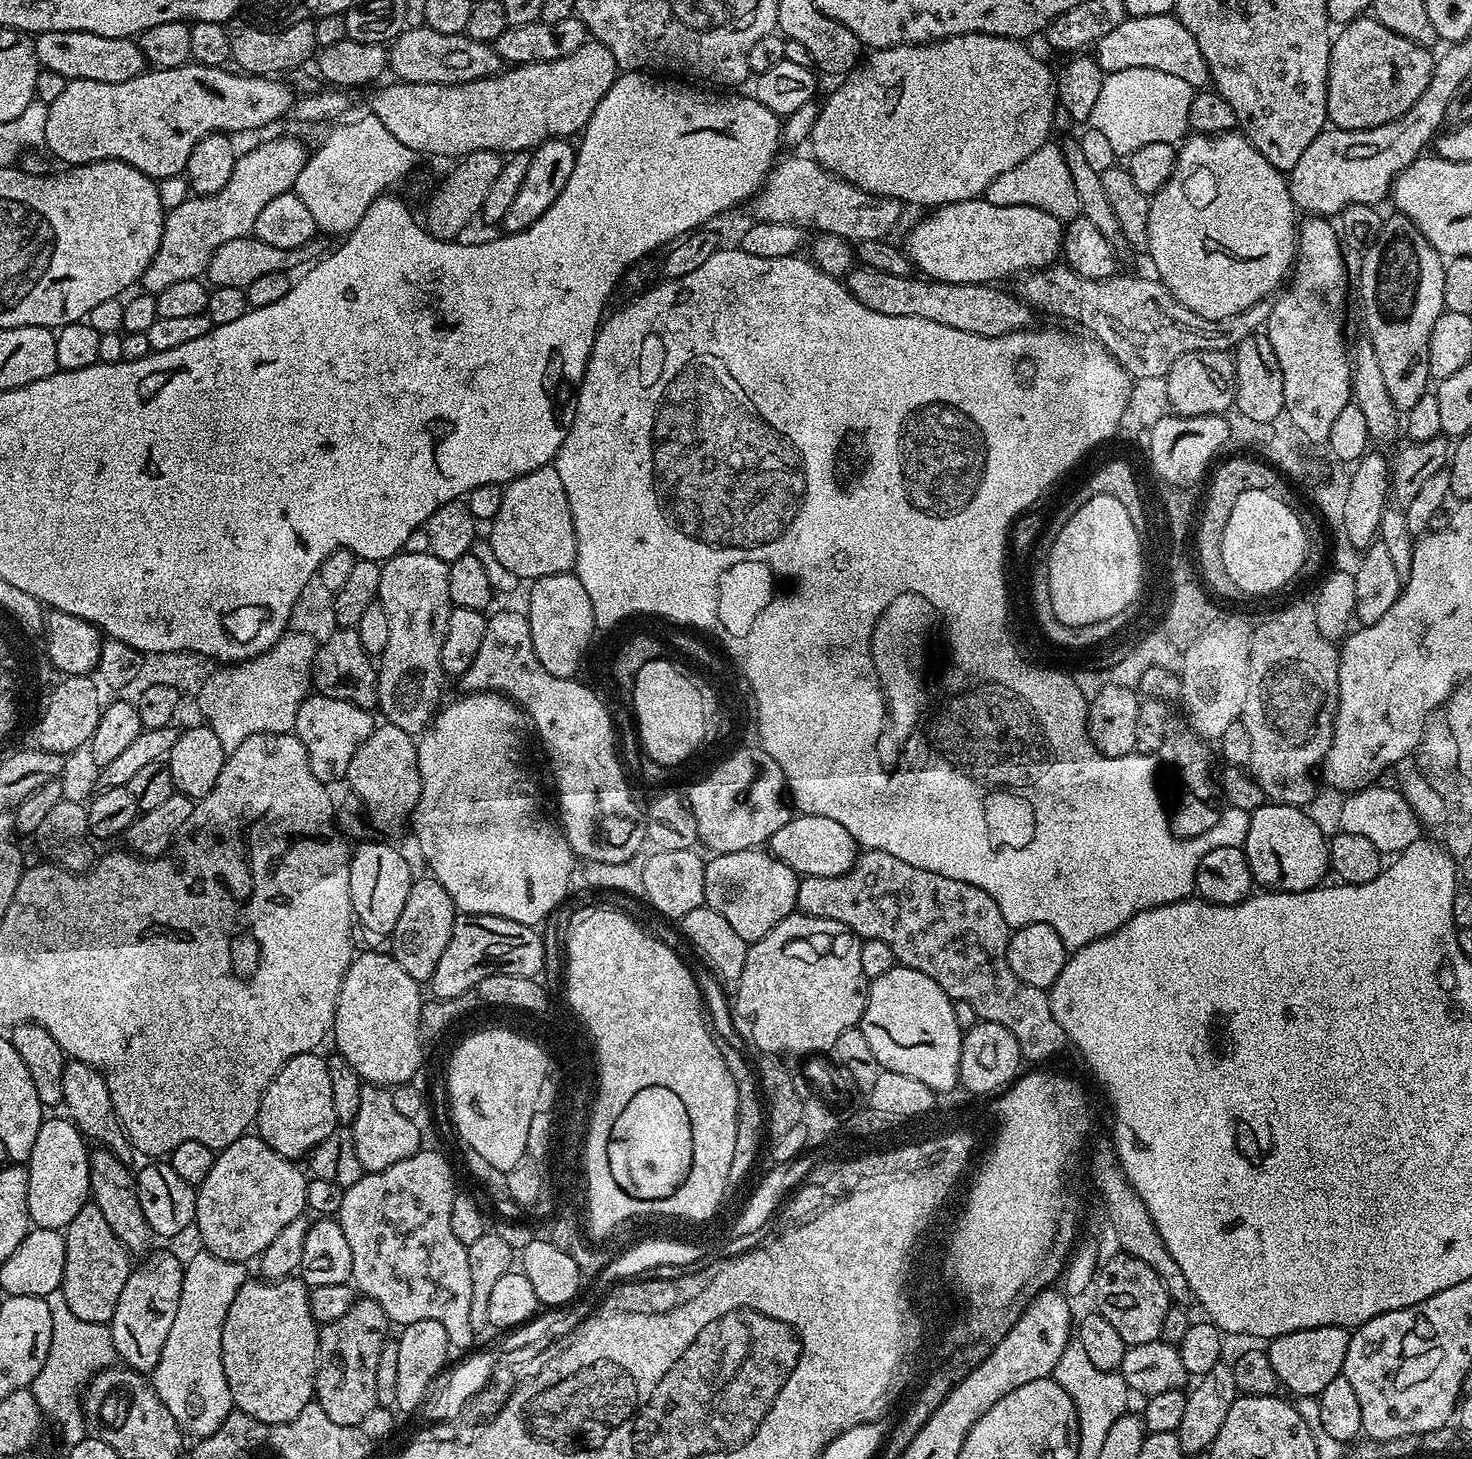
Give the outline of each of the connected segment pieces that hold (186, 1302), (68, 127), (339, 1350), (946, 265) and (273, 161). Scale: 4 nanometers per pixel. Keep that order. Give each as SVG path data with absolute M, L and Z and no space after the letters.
M197 1250L186 1260L178 1314L174 1314L174 1326L170 1326L166 1346L162 1346L158 1366L150 1373L151 1387L156 1387L161 1397L168 1398L172 1392L170 1414L174 1414L181 1429L192 1431L196 1438L214 1434L234 1411L222 1366L222 1326L230 1302L236 1300L238 1290L249 1279L250 1272L244 1268L247 1267L241 1261L223 1260L203 1250Z
M189 62L183 68L146 70L138 78L130 78L130 82L69 80L61 96L48 105L48 115L44 118L44 144L68 166L121 160L157 182L168 176L179 176L188 167L190 150L194 150L202 138L214 132L252 132L263 124L287 117L292 111L294 92L285 81L283 84L283 79L228 71L227 67L207 68L205 64Z
M357 1298L338 1322L320 1328L314 1400L338 1426L358 1426L370 1410L378 1407L374 1377L378 1375L378 1354L382 1354L384 1341L390 1336L388 1328L390 1321L382 1306L367 1298Z
M983 198L963 200L953 204L939 205L929 211L925 220L920 220L908 232L908 241L902 244L913 269L921 277L942 280L951 284L986 284L1000 282L1003 276L1015 272L1027 274L1047 268L1062 252L1062 224L1044 210L1034 206L994 206Z
M280 136L277 140L264 140L257 148L252 148L249 152L241 151L236 157L234 174L230 174L230 182L226 182L222 190L209 196L189 195L187 200L183 200L177 208L171 209L165 215L160 245L142 277L143 291L155 294L166 290L166 286L171 286L174 282L186 282L203 277L210 258L214 250L218 250L218 246L222 246L224 242L234 242L234 238L253 235L252 227L259 212L273 198L278 198L278 194L286 194L295 189L298 174L302 174L302 166L308 161L309 155L309 149L304 149L303 142L295 140L292 136Z

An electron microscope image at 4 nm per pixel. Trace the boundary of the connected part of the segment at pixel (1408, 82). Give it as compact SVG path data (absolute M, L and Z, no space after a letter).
M1371 15L1357 16L1335 33L1328 63L1326 106L1335 127L1353 132L1382 126L1398 118L1426 90L1432 77L1434 56L1425 45L1394 34Z

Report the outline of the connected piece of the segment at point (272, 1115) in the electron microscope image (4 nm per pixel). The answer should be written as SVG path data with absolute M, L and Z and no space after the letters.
M319 1051L298 1054L272 1079L256 1115L255 1131L278 1154L293 1162L307 1157L331 1132L337 1131L328 1061Z

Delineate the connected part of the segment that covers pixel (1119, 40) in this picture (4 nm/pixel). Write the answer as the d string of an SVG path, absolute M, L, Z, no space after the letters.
M1175 15L1151 16L1138 18L1128 16L1115 30L1110 30L1106 38L1094 45L1094 59L1103 73L1130 70L1131 68L1149 68L1162 70L1162 74L1174 74L1174 78L1182 78L1193 90L1204 90L1209 87L1210 77L1206 60L1198 50L1198 42Z

